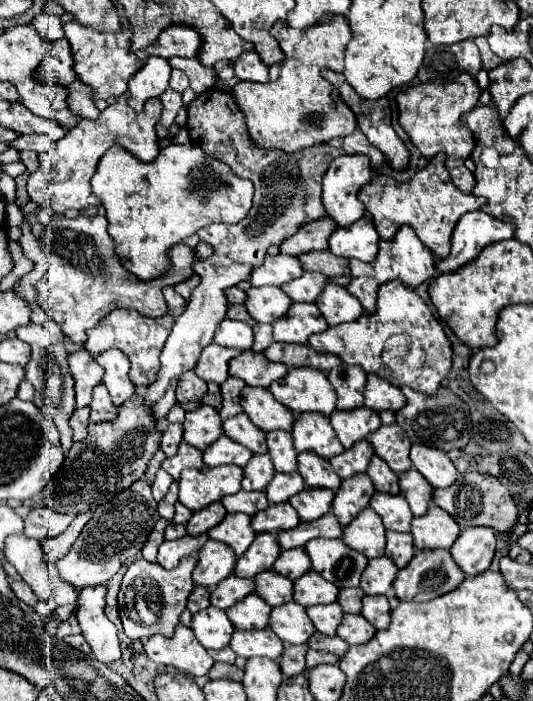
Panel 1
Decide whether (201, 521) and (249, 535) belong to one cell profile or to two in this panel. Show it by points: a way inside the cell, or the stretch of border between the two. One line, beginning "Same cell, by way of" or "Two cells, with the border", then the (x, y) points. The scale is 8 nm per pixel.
Two cells, with the border (207, 533), (211, 531), (212, 528), (215, 528), (218, 524), (220, 524), (220, 522), (226, 517), (227, 513)

